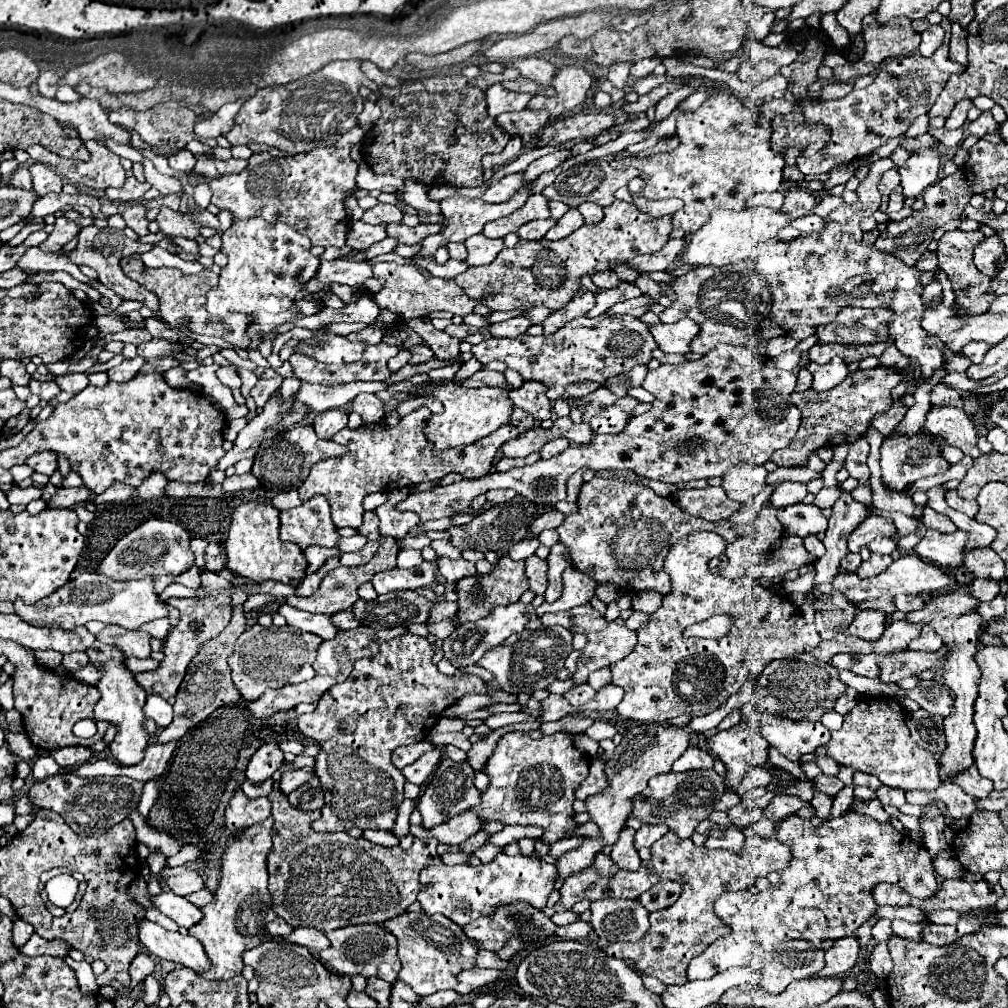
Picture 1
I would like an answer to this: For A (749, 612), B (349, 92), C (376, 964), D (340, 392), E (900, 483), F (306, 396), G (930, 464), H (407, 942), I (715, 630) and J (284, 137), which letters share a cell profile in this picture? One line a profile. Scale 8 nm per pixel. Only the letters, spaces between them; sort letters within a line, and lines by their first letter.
A
B J
C
D F
E G
H
I

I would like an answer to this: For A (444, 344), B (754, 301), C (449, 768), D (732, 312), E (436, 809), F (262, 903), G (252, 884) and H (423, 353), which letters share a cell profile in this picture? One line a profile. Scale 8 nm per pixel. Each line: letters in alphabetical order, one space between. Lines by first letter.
A
B D
C E
F G
H

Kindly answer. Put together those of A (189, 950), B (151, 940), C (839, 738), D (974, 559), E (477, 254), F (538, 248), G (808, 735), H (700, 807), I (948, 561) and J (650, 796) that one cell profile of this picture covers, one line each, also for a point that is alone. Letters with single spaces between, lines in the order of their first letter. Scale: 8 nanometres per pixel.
A B
C
D
E
F
G
H J
I

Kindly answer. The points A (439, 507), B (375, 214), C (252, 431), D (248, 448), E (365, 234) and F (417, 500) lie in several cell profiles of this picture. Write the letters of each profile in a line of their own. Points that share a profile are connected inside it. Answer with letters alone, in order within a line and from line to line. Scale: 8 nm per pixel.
A F
B
C D
E

